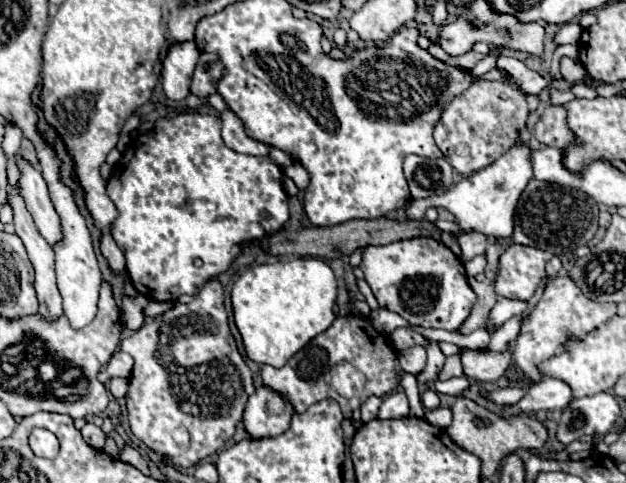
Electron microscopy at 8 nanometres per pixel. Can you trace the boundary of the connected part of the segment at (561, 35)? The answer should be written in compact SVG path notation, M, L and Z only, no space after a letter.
M565 23L565 25L561 25L561 29L553 35L553 41L555 41L555 45L567 45L567 43L571 43L571 45L577 45L577 41L581 39L581 25L579 23Z

